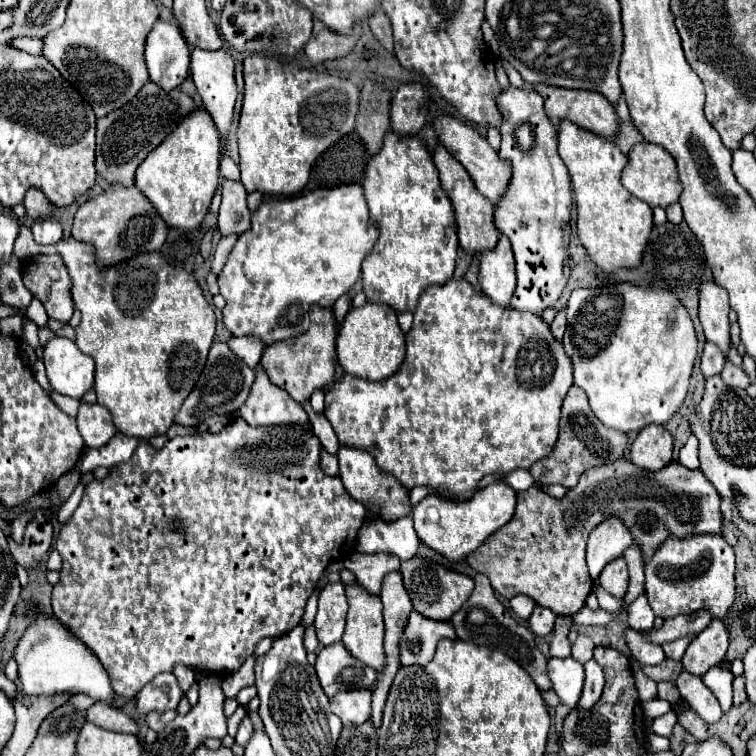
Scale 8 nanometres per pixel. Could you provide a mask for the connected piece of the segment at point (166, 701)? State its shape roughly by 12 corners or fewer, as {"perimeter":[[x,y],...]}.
{"perimeter":[[171,672],[157,674],[135,698],[137,714],[175,710],[183,690]]}

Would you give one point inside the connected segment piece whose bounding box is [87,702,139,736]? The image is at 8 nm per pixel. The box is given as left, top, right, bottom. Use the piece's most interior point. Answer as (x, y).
(101, 714)

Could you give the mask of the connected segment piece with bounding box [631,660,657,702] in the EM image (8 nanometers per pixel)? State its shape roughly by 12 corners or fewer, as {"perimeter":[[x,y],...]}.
{"perimeter":[[631,660],[631,670],[639,700],[651,700],[657,696],[657,682],[651,680]]}

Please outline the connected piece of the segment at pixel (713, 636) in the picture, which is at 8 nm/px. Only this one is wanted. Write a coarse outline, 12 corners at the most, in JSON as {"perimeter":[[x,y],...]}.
{"perimeter":[[713,620],[687,648],[683,670],[703,676],[723,662],[729,634]]}

